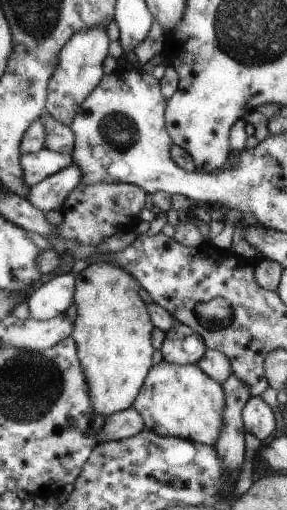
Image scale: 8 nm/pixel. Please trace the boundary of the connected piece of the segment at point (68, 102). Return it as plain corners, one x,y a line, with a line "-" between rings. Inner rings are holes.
102,26
93,27
75,33
70,42
60,50
59,65
48,82
46,101
46,114
52,116
55,121
67,126
75,121
79,107
103,79
102,63
108,57
108,43
110,41
106,29
102,29

